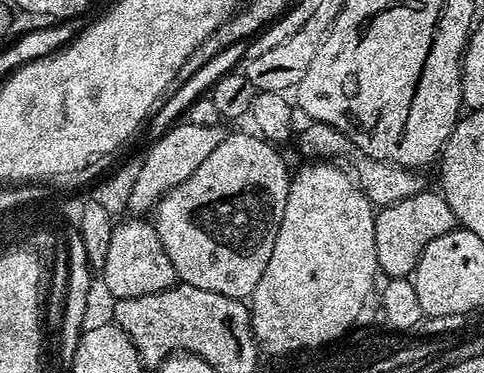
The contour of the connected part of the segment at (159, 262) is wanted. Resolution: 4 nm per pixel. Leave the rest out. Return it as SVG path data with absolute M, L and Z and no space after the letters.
M131 218L114 225L109 238L109 254L101 270L103 284L115 295L116 301L125 298L137 298L141 294L157 294L166 288L172 288L177 282L173 262L161 246L154 223L147 218Z

